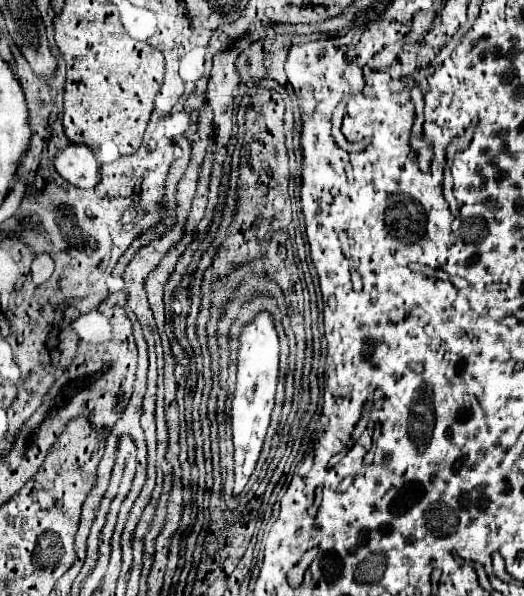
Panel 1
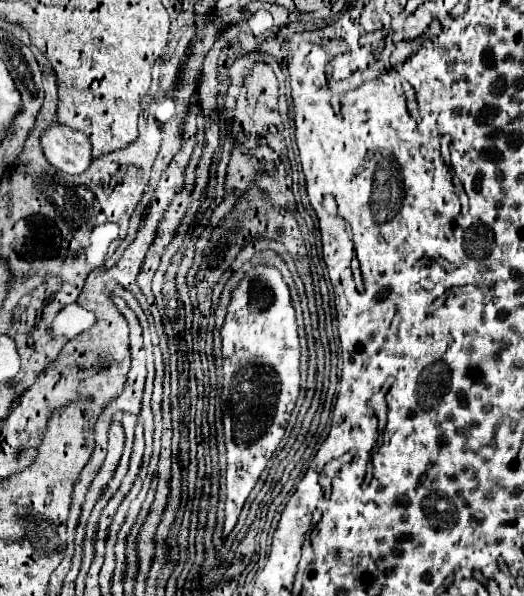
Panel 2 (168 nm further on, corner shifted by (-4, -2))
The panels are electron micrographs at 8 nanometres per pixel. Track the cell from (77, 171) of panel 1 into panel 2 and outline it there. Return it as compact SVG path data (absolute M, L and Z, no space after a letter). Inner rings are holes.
M57 124L43 134L41 146L47 162L65 174L83 174L91 166L89 138L63 124Z

